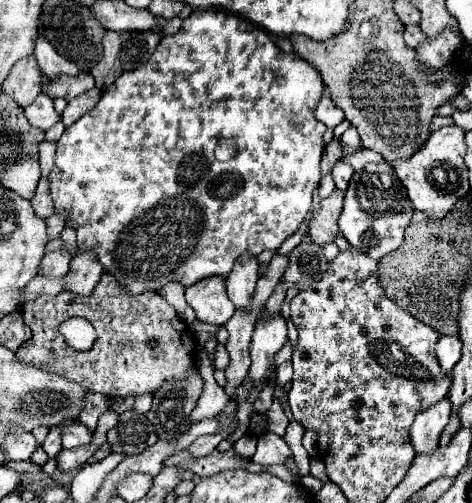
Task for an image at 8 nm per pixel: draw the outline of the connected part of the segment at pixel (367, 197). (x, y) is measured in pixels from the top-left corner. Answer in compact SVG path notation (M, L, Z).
M370 163L352 175L350 187L344 195L344 211L340 215L340 231L348 243L370 255L372 259L382 259L392 253L404 241L404 231L412 219L414 207L404 191L404 185L392 171L390 163Z

